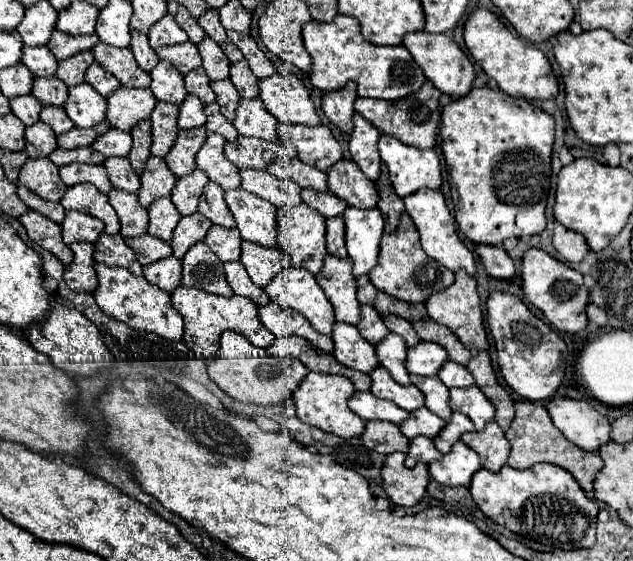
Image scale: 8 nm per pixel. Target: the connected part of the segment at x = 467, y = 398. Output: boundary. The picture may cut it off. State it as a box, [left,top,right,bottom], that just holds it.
[450,385,496,431]

